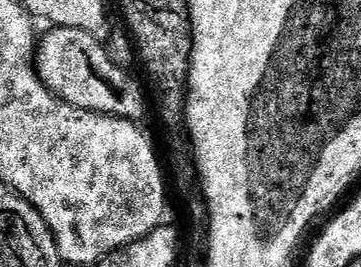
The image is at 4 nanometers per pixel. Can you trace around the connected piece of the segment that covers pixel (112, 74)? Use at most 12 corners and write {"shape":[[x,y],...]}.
{"shape":[[49,26],[38,77],[83,111],[140,121],[144,91],[82,29]]}

